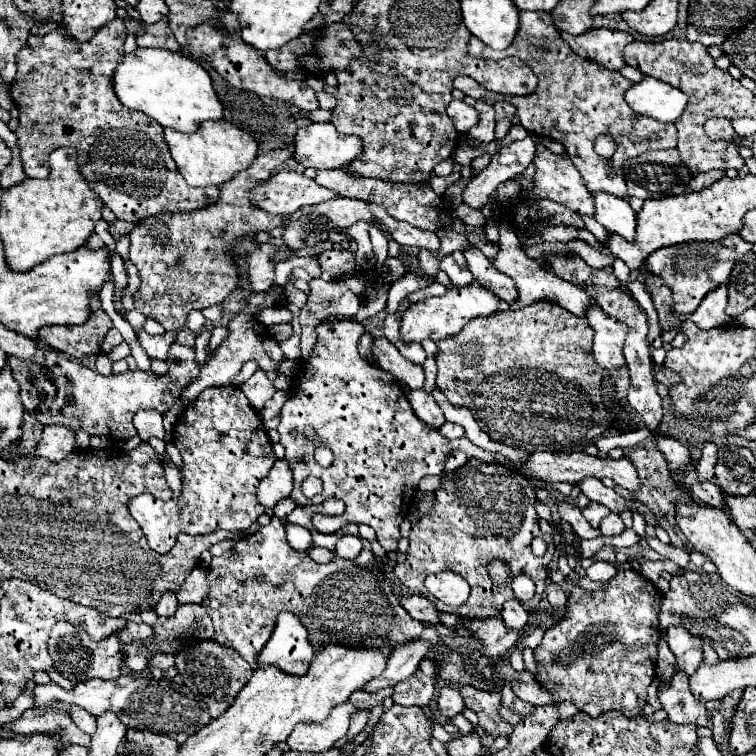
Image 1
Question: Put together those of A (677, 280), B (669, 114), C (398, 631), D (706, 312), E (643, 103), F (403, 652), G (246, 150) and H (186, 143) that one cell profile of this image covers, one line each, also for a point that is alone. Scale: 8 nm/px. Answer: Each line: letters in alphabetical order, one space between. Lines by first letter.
A
B E
C
D
F
G H

